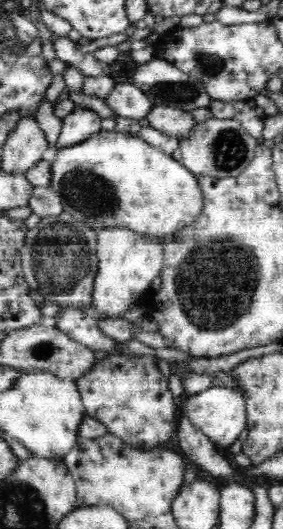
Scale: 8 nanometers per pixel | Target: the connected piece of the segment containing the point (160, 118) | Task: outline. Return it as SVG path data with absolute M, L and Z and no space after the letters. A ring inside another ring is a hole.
M155 105L145 117L149 120L150 126L178 139L187 138L196 124L191 111L158 105Z

